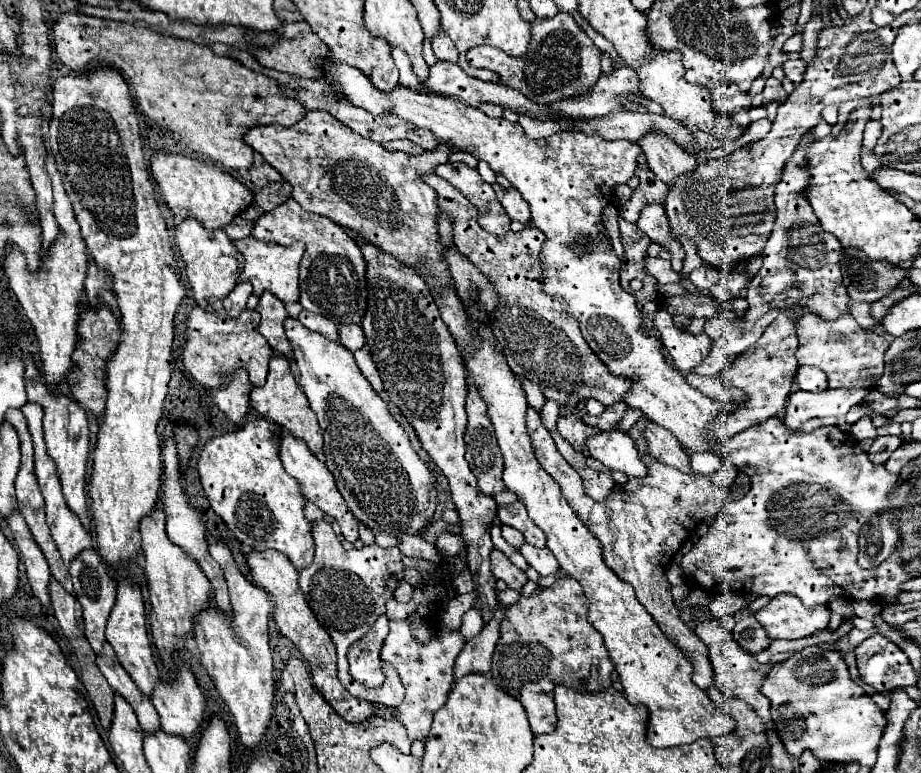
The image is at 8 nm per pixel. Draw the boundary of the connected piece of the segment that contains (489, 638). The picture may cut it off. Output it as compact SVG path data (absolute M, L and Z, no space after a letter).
M499 603L497 609L493 611L493 617L483 627L483 631L465 643L463 651L459 653L459 657L455 661L455 679L461 679L467 673L489 673L491 655L497 645L501 617L505 617L505 609L507 609L507 605Z

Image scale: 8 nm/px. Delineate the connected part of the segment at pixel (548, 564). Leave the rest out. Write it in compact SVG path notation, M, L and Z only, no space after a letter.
M523 543L521 545L521 549L519 549L519 553L527 559L527 563L539 573L539 575L551 575L551 573L555 573L557 569L559 569L559 565L557 565L557 559L553 557L553 553L551 553L551 549L549 547L543 547L543 549L539 549L539 547L531 547L529 543Z

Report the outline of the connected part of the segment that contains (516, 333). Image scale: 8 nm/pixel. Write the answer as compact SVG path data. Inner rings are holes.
M435 173L433 175L423 175L423 181L429 183L437 191L437 205L441 209L445 209L447 213L451 213L451 217L453 217L453 239L455 239L457 249L461 249L461 253L467 255L469 261L473 261L473 265L479 267L493 281L495 289L499 291L499 305L497 305L497 311L493 311L493 317L491 317L491 331L493 331L493 335L497 339L497 347L503 351L511 371L515 375L521 375L521 377L527 377L527 379L539 383L543 393L545 393L545 397L547 399L555 399L559 403L559 407L565 405L567 397L571 397L571 395L577 401L597 399L597 401L601 401L607 407L617 403L617 401L623 401L623 395L633 387L633 379L617 377L617 375L609 373L607 365L601 363L601 359L597 359L597 355L583 341L583 335L579 331L577 319L571 317L565 311L563 301L559 297L549 297L541 289L541 285L543 285L543 269L539 265L539 251L541 251L541 245L545 241L545 235L537 227L525 227L519 233L509 231L505 235L487 233L477 223L477 217L479 217L477 207L473 207L467 197L457 193L457 189L453 189L453 185L443 181Z

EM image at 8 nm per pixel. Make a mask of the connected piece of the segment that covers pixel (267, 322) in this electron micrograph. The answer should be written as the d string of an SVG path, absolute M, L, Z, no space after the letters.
M263 293L257 305L257 313L261 315L259 331L269 341L269 345L277 353L285 353L287 357L291 357L291 345L283 331L283 319L287 317L285 305L277 297L273 297L273 293Z

